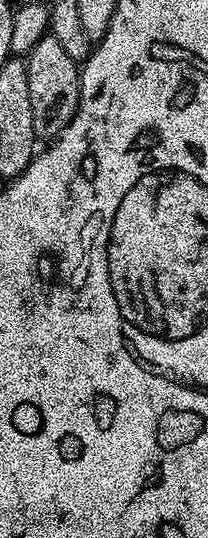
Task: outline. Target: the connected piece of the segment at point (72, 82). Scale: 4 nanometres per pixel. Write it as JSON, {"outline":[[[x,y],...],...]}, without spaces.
{"outline":[[[46,35],[25,57],[29,78],[29,103],[33,105],[33,126],[36,137],[54,138],[63,132],[79,108],[80,65],[69,58],[53,35]]]}

